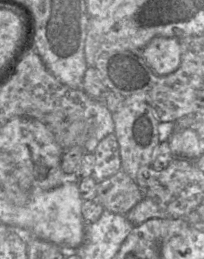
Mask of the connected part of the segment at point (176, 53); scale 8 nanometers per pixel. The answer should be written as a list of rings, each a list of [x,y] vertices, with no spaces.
[[[155,37],[141,53],[146,63],[159,76],[175,72],[181,63],[181,47],[177,38]]]

